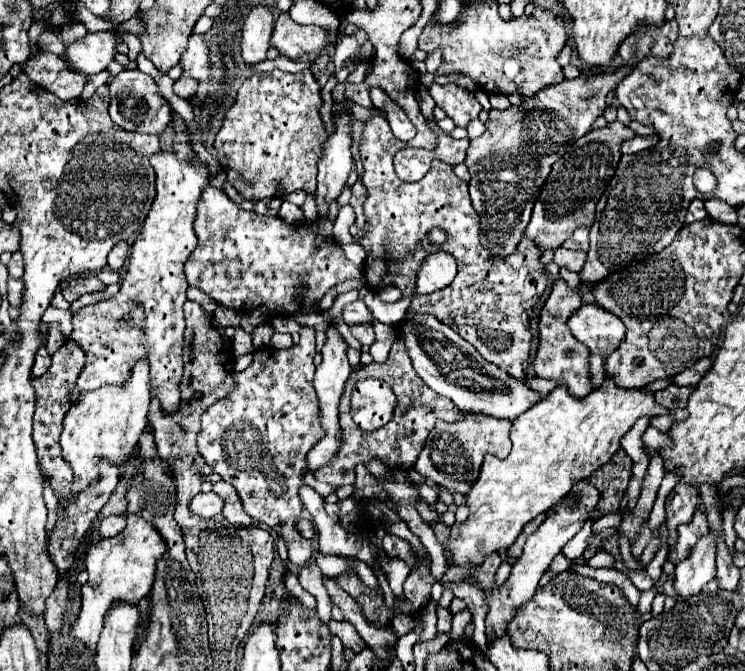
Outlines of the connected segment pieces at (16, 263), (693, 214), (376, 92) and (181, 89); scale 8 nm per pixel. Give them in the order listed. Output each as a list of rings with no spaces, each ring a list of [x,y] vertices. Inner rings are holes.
[[[19,251],[13,253],[11,261],[7,263],[7,269],[9,269],[11,277],[23,277],[23,257],[21,257]]]
[[[697,199],[697,201],[693,201],[693,203],[689,205],[689,211],[687,211],[685,221],[687,221],[687,225],[691,225],[693,221],[703,221],[703,217],[707,217],[707,213],[705,213],[703,201]]]
[[[371,89],[371,101],[379,111],[385,111],[385,103],[393,107],[393,101],[381,89]]]
[[[179,77],[173,85],[173,93],[181,99],[193,99],[197,95],[197,81],[193,77]]]

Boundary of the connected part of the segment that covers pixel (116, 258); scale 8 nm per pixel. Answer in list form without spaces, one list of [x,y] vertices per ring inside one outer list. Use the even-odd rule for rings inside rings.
[[[119,241],[119,245],[115,245],[115,249],[111,249],[109,257],[107,257],[107,265],[113,269],[113,271],[119,271],[125,263],[129,255],[129,245],[125,241]]]

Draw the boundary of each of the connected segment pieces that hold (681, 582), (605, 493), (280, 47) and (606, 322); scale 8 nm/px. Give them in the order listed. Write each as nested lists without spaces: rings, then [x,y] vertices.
[[[709,531],[691,549],[691,555],[675,565],[675,591],[681,599],[689,599],[703,591],[703,587],[715,577],[715,553],[717,535]]]
[[[619,449],[619,453],[615,453],[615,457],[611,457],[611,461],[607,465],[603,465],[595,473],[591,473],[591,477],[587,481],[593,487],[597,487],[599,503],[589,513],[589,519],[595,521],[595,519],[599,519],[603,515],[619,511],[621,497],[629,487],[631,467],[633,467],[631,457],[623,449]]]
[[[287,13],[279,15],[271,35],[271,47],[285,55],[287,59],[299,59],[305,53],[321,51],[329,47],[329,33],[315,25],[299,25]]]
[[[583,305],[583,309],[571,315],[567,325],[571,333],[591,349],[591,353],[599,355],[611,355],[619,349],[627,331],[617,315],[595,305]]]

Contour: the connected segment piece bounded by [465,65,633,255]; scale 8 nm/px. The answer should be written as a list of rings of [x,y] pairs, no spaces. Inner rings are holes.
[[[627,65],[615,73],[591,79],[579,75],[571,81],[549,85],[533,97],[523,97],[519,107],[511,105],[505,111],[489,111],[489,121],[485,123],[487,131],[481,137],[471,139],[465,165],[471,173],[471,201],[481,217],[481,241],[491,255],[511,255],[515,251],[553,163],[589,131],[599,115],[603,115],[607,93],[613,91],[631,69],[633,67]]]

